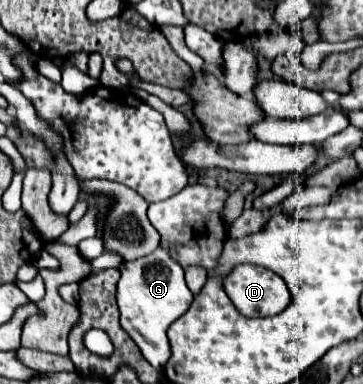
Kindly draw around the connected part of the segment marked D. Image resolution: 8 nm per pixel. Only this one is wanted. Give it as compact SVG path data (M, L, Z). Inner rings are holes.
M240 264L226 278L224 288L240 314L274 316L290 304L290 292L278 274L254 266Z

